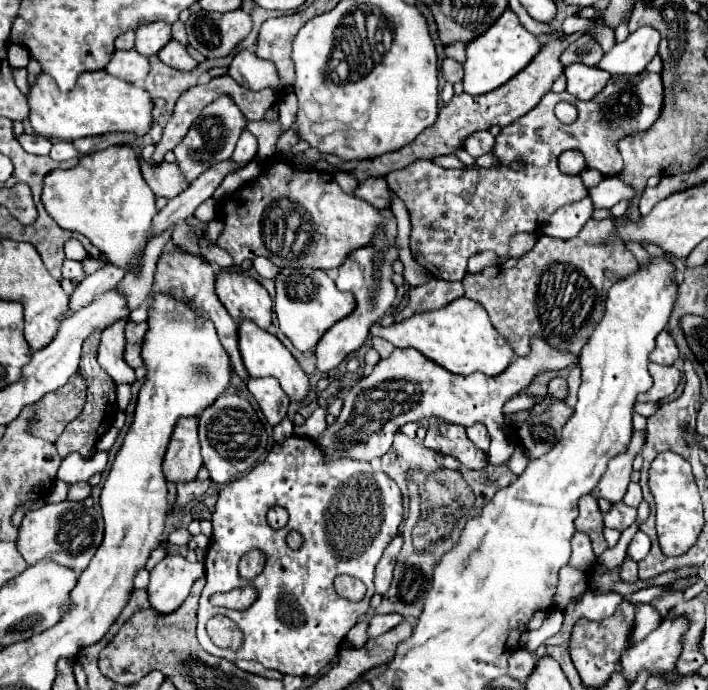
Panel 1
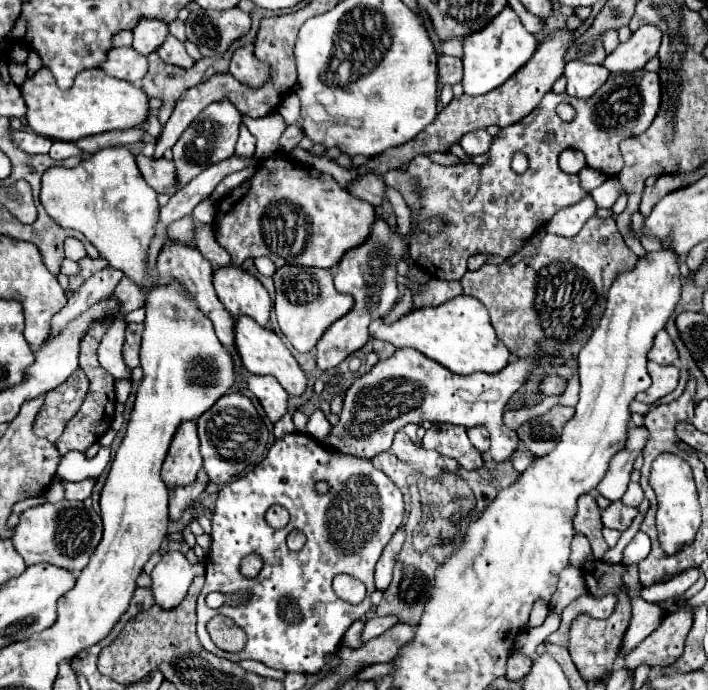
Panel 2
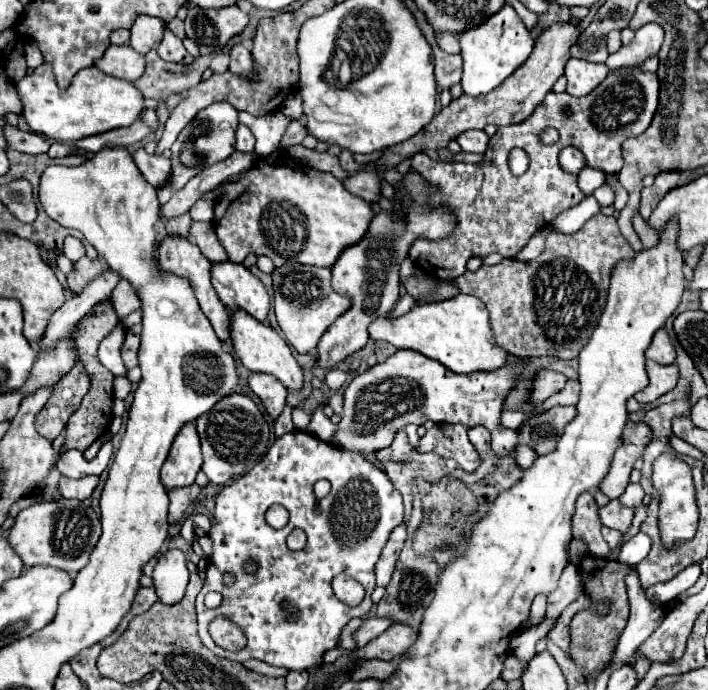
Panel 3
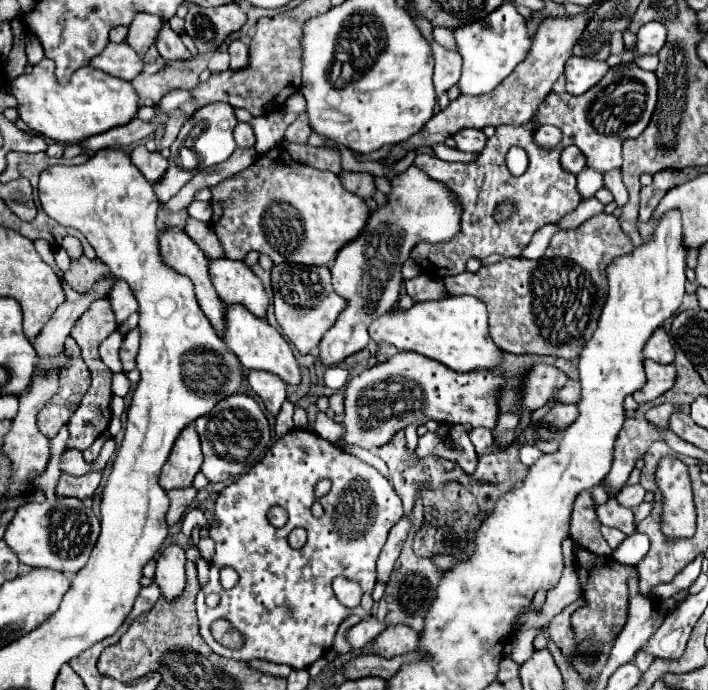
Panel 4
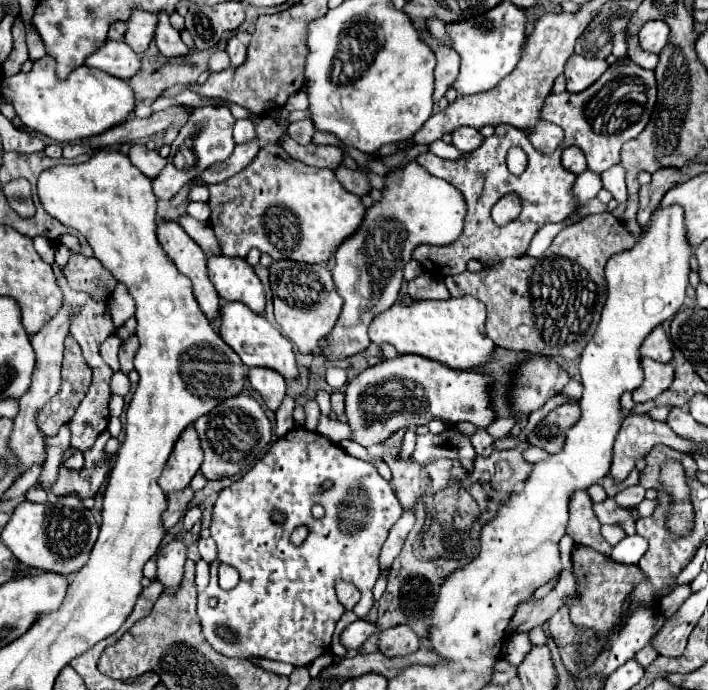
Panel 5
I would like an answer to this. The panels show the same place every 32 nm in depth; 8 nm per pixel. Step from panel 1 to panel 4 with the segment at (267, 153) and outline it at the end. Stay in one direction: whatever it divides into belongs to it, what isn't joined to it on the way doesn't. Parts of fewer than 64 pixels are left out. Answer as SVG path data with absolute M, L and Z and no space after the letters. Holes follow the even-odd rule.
M234 108L234 112L236 112L236 118L240 122L248 122L248 124L254 126L258 154L270 150L272 146L278 146L282 142L282 138L284 138L286 128L300 116L292 113L280 114L280 112L272 112L272 114L256 118L244 108Z

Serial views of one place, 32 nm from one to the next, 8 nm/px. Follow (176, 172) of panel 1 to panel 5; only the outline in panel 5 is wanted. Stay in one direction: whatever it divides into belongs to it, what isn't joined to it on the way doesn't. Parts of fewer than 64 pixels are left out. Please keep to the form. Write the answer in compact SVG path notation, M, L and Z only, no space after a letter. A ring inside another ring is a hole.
M132 144L128 158L148 178L156 176L156 172L160 172L160 168L164 168L164 164L166 164L166 160L156 150L148 150L144 144Z

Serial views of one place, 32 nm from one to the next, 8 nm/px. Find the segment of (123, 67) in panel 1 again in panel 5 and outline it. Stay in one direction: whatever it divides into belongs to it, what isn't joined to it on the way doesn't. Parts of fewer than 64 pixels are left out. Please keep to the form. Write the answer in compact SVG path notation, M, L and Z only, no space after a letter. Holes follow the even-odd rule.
M106 40L100 48L96 48L96 52L92 52L86 58L84 64L88 68L98 68L98 70L108 72L116 78L128 80L140 68L140 58L122 40L120 42L118 40Z

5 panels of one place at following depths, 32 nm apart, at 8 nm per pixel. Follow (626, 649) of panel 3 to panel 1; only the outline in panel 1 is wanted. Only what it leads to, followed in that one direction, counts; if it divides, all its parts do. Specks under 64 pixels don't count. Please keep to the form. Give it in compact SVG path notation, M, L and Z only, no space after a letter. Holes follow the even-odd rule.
M624 560L624 564L622 564L622 574L620 574L620 578L624 580L624 582L630 582L630 584L634 584L634 582L638 582L638 564L634 562L634 560ZM638 602L638 604L634 604L634 608L636 608L636 620L634 620L634 628L630 632L632 638L628 640L628 648L632 648L634 644L638 644L644 636L648 636L662 622L660 612L654 606Z

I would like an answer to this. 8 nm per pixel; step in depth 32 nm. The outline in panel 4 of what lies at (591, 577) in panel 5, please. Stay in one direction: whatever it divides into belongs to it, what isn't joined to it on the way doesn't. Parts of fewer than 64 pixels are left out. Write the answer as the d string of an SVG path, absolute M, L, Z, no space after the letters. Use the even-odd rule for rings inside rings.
M578 548L574 556L576 574L580 578L582 598L584 606L576 608L572 612L572 626L576 632L576 640L590 638L594 642L600 642L596 654L602 654L608 650L608 644L626 624L628 618L628 580L638 578L638 570L634 566L618 564L616 560L610 560L606 556L598 556L590 552L588 548Z

